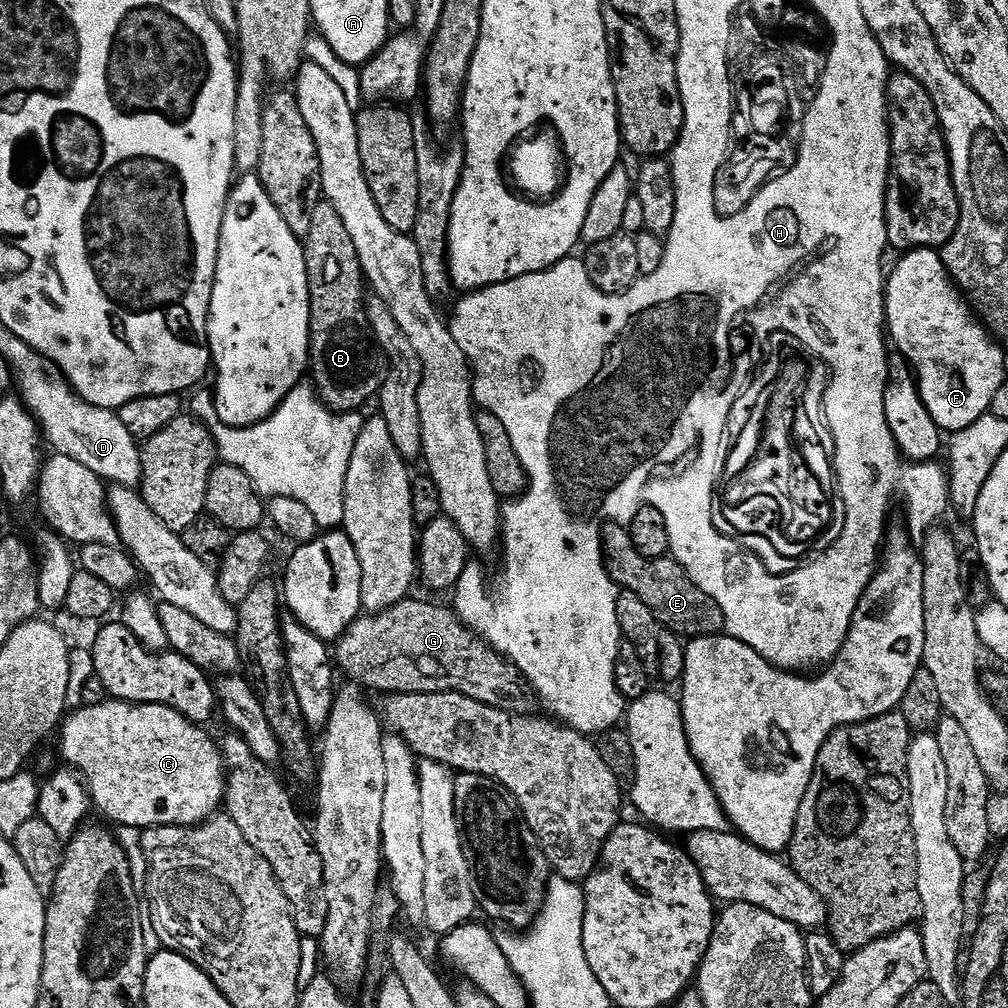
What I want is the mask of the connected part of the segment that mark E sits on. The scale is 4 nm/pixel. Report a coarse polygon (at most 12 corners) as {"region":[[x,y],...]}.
{"region":[[603,530],[605,570],[681,638],[725,631],[718,602],[673,558]]}

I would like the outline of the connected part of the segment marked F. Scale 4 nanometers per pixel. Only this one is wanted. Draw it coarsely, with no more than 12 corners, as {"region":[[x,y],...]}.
{"region":[[941,253],[899,257],[886,332],[945,433],[990,412],[1005,349]]}

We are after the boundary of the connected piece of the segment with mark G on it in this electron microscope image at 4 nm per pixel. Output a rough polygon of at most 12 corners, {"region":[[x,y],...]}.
{"region":[[409,598],[335,641],[379,694],[457,692],[523,713],[511,660]]}

